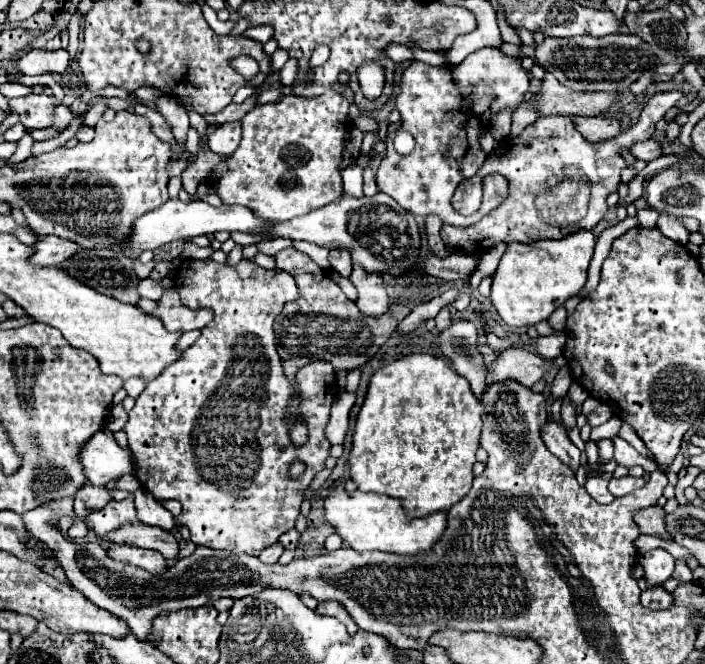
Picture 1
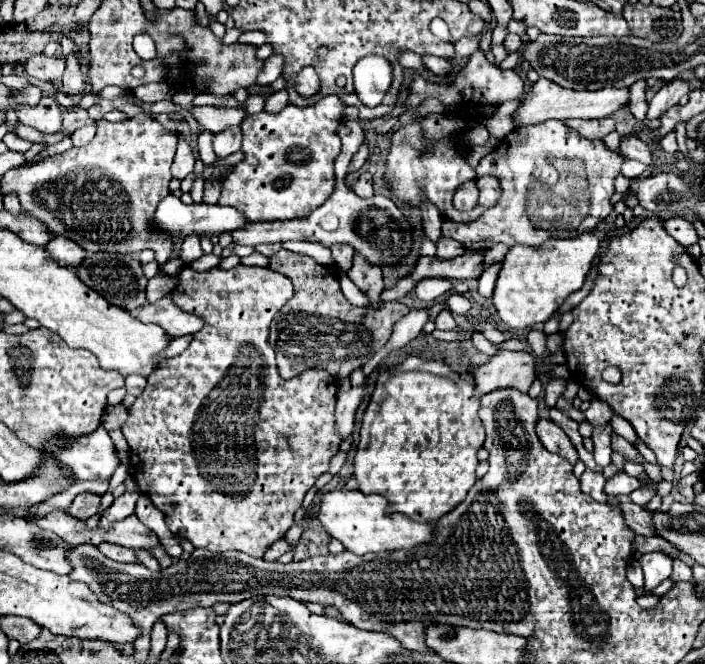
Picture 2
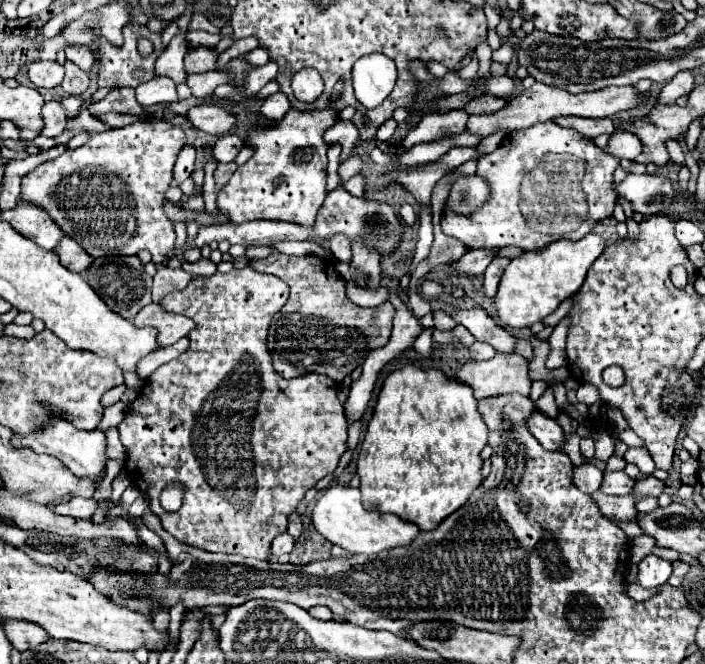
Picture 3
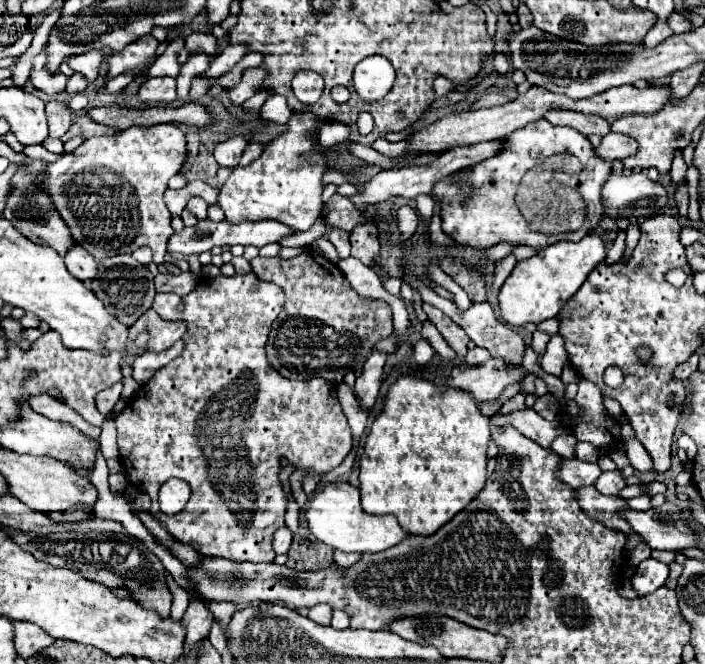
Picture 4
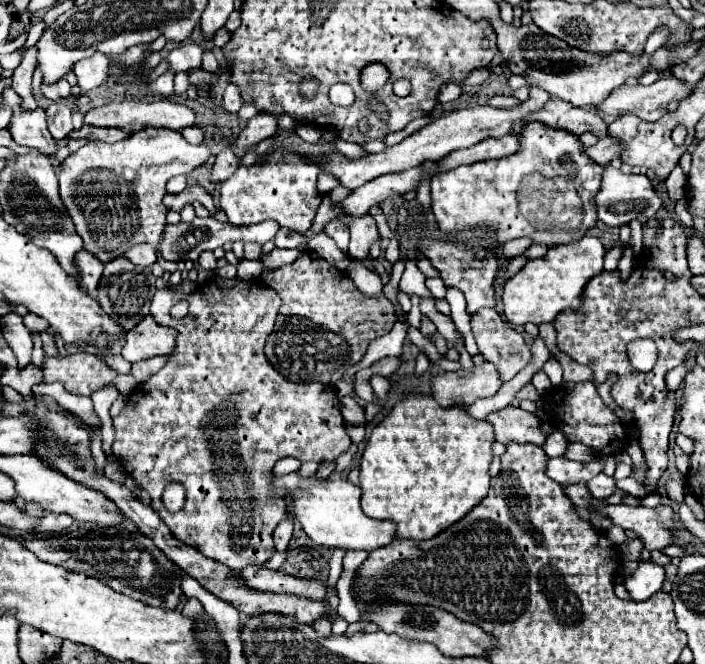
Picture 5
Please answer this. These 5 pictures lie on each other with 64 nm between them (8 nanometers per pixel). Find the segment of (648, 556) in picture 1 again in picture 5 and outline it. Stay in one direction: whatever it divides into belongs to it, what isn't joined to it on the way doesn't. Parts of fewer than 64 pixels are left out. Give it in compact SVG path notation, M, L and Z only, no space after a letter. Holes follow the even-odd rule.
M640 562L638 570L624 580L626 590L630 592L632 600L648 600L652 594L656 594L662 588L666 574L664 566L654 562Z

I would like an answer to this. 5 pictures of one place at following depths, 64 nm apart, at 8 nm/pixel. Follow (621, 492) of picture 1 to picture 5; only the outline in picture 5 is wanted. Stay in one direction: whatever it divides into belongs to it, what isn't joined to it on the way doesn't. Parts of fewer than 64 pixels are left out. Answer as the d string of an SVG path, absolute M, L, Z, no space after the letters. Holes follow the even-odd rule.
M600 472L586 486L592 492L592 496L596 496L596 498L608 498L616 490L616 480L614 480L614 476L606 476L604 472Z

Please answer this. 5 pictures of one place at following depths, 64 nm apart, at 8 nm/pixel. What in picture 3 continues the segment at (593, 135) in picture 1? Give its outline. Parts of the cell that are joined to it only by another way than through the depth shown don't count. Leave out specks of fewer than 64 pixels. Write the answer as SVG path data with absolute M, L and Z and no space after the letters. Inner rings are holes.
M570 116L570 118L556 118L556 122L558 122L560 126L578 130L578 132L584 134L586 138L596 138L596 136L600 136L600 134L612 134L612 132L614 132L612 120L584 120L584 118Z

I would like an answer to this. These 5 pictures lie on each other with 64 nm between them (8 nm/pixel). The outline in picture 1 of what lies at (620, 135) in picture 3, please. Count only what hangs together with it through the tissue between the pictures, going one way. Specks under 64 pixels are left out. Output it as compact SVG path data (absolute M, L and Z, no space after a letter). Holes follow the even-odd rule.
M644 140L644 142L636 142L630 150L632 156L636 156L638 160L646 160L650 162L662 156L662 146L658 140Z

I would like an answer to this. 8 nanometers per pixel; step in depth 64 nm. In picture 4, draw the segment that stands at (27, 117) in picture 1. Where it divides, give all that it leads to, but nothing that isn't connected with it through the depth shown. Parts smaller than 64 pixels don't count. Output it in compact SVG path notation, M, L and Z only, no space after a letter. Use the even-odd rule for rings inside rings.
M52 100L52 102L46 104L46 116L48 116L50 136L52 138L62 138L72 124L72 114L70 114L68 106L62 104L62 102Z

